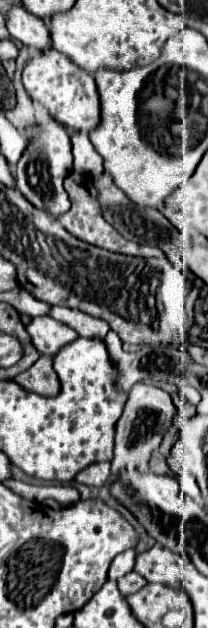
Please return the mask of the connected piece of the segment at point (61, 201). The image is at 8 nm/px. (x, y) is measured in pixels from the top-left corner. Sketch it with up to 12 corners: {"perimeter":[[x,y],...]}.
{"perimeter":[[58,122],[16,164],[24,198],[58,218],[70,210],[70,136]]}

